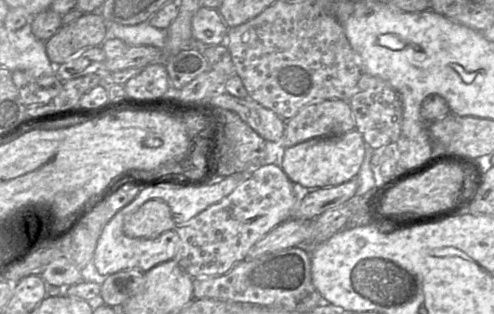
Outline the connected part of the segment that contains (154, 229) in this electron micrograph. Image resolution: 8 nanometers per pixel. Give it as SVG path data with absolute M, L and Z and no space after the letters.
M158 199L148 200L125 216L122 231L130 238L155 238L168 230L176 230L168 205Z

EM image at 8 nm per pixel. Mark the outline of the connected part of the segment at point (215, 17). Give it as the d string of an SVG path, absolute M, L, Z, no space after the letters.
M201 6L192 18L192 37L208 46L223 44L229 27L217 9Z

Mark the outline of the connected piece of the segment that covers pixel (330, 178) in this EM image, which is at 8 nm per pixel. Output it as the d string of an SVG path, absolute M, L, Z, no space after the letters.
M357 129L339 136L314 138L285 148L281 168L301 191L337 186L358 175L365 147L366 142Z

